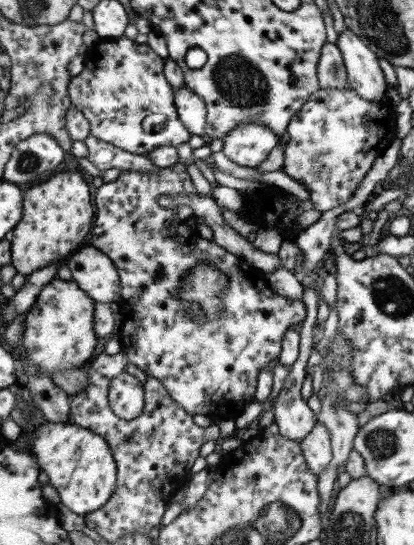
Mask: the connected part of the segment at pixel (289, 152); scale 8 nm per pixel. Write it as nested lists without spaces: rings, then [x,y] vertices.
[[[349,86],[343,89],[319,89],[311,94],[303,107],[291,117],[284,137],[284,165],[281,168],[288,177],[301,184],[309,193],[315,211],[325,213],[346,206],[356,194],[365,176],[371,170],[377,156],[396,139],[397,114],[391,100],[385,95],[379,101],[367,101]]]

